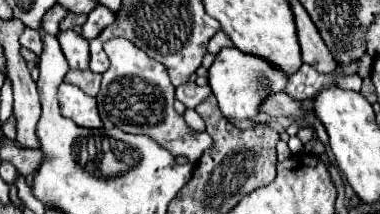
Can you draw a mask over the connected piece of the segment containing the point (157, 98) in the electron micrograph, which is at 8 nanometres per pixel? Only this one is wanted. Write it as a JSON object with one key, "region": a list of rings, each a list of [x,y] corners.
{"region":[[[111,39],[105,43],[105,53],[111,67],[103,75],[103,83],[97,95],[99,115],[105,129],[119,127],[127,133],[141,133],[163,143],[173,155],[185,155],[191,163],[197,163],[205,151],[213,147],[209,133],[193,131],[181,115],[175,113],[175,87],[169,81],[167,69],[161,63],[151,61],[139,47],[131,45],[127,39]]]}

